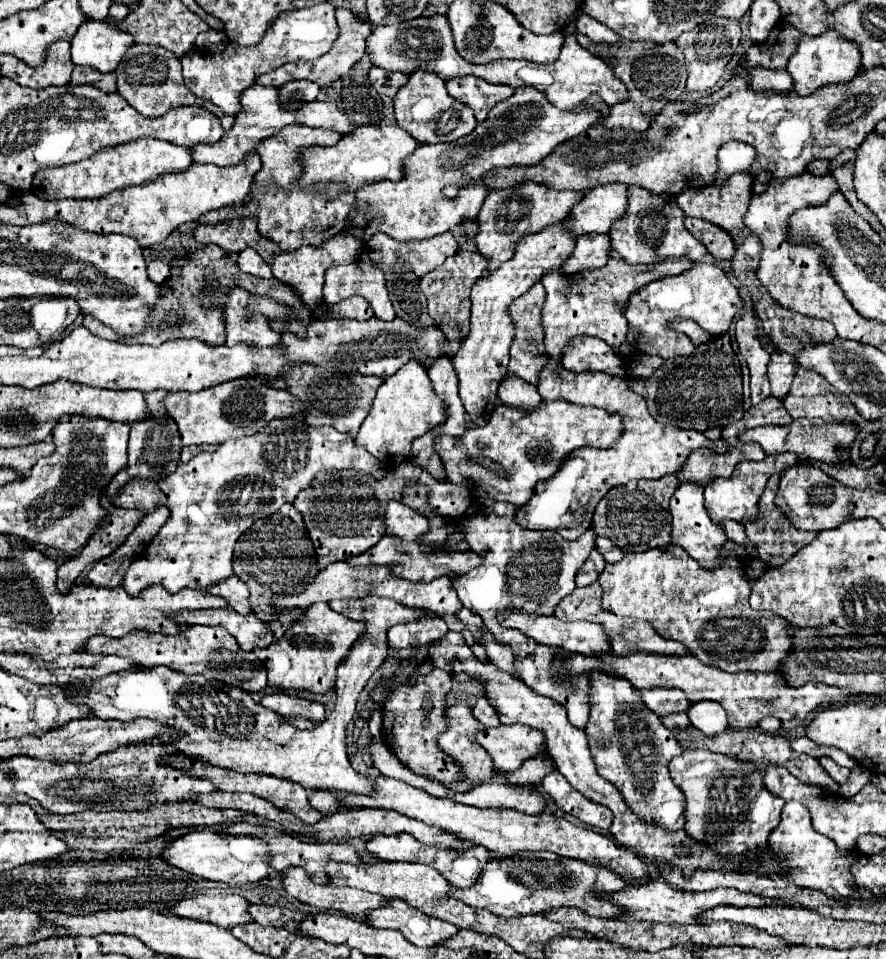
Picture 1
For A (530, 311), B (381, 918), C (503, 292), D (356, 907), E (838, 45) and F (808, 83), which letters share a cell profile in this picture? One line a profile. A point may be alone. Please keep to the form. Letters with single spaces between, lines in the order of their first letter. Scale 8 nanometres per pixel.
A
B
C
D
E F

